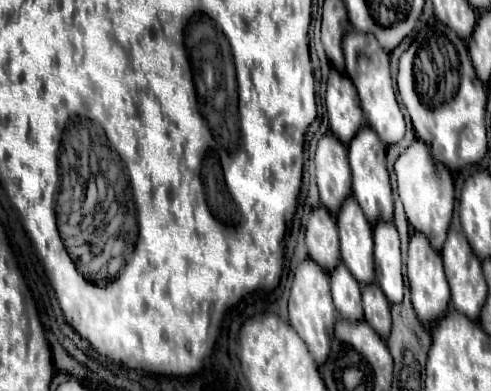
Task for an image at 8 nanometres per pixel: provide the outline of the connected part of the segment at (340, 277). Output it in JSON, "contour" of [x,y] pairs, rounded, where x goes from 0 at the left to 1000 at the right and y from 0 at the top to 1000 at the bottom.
{"contour":[[[695,675],[674,711],[674,752],[678,752],[678,777],[699,818],[711,824],[731,824],[739,818],[739,783],[735,783],[735,737],[731,721],[711,701],[711,691]]]}

